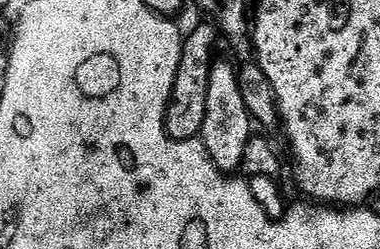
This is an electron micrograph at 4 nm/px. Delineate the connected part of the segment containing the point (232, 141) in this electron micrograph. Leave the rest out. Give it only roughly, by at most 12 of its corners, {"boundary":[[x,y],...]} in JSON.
{"boundary":[[216,59],[201,134],[220,173],[243,168],[253,122],[236,66]]}

